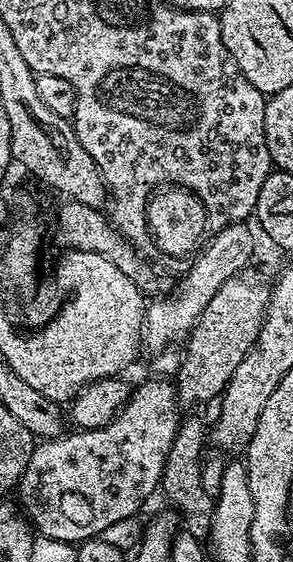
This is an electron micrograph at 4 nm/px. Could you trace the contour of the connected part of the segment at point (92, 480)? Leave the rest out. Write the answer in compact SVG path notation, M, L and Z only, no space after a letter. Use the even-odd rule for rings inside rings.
M152 378L133 389L132 396L120 415L110 424L97 430L77 429L58 438L41 441L26 464L26 472L20 478L19 505L35 533L50 540L79 544L103 535L103 530L132 518L140 505L161 485L167 454L174 444L176 430L182 419L182 407L176 400L176 387L164 378Z

